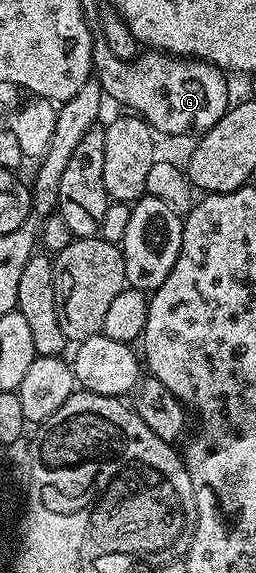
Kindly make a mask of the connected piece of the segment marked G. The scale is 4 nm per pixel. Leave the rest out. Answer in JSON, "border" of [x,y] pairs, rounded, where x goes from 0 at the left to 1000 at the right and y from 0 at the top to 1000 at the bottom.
{"border":[[[375,56],[363,63],[359,106],[367,136],[383,138],[406,164],[418,164],[430,175],[438,169],[449,178],[504,188],[492,192],[563,206],[602,229],[641,234],[797,229],[836,220],[891,190],[883,129],[848,113],[809,106],[777,106],[766,101],[691,101],[625,89],[555,91],[520,106],[465,105],[430,92],[395,56]]]}

